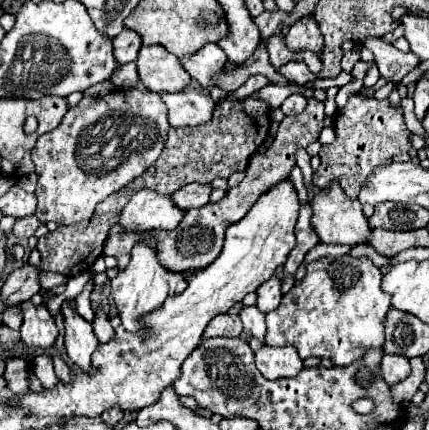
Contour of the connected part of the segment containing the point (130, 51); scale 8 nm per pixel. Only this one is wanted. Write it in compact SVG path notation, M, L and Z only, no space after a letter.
M125 28L125 30L113 40L113 56L115 56L115 60L117 60L119 64L135 62L137 54L139 54L139 46L141 46L139 34Z

